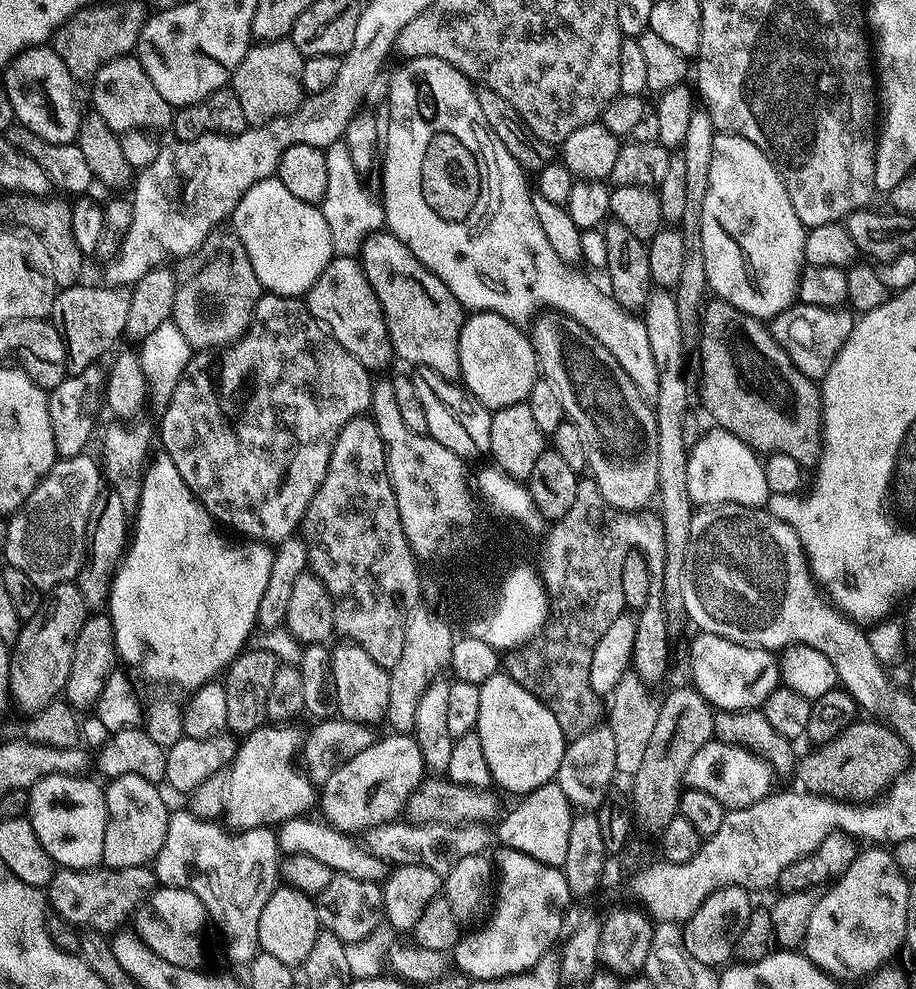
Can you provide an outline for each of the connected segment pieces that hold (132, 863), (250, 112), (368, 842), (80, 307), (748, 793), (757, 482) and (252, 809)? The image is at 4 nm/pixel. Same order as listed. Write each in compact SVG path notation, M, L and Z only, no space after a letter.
M122 774L107 781L104 797L108 821L106 838L102 842L103 867L142 867L155 861L158 850L162 850L162 842L166 842L170 815L170 807L160 791L146 778L138 778L138 774Z
M290 38L253 43L230 81L232 92L238 94L238 102L242 105L249 126L285 116L304 101L306 93L302 86L302 66L305 59Z
M400 823L379 824L377 828L367 829L362 836L363 847L369 854L389 865L424 864L441 878L457 865L460 856L475 855L479 849L480 842L471 829L456 829L444 824Z
M79 282L71 288L61 288L52 304L50 319L64 340L69 376L82 374L82 370L93 367L104 355L107 357L121 343L120 336L126 333L126 318L130 318L131 287L99 287L90 288L85 282Z
M711 739L698 750L693 761L686 770L684 783L687 787L706 790L718 802L722 802L725 810L733 808L749 808L754 802L765 800L772 795L774 785L772 785L774 769L771 764L767 764L762 757L755 756L750 750L740 748L736 744L728 744L724 740Z
M712 426L700 441L691 445L686 466L686 490L693 505L737 504L747 508L764 508L770 495L765 465L761 457L753 452L734 434Z
M268 722L243 737L230 765L230 802L226 820L233 829L279 826L285 820L303 817L318 804L318 788L303 771L296 769L302 752L302 734L292 722Z

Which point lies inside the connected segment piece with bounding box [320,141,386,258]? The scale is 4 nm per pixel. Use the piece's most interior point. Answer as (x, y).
(352, 212)

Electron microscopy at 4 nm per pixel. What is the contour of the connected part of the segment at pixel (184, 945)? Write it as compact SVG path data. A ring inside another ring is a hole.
M157 887L134 913L134 931L141 943L158 958L174 962L174 966L199 969L204 960L204 924L206 913L202 902L185 888Z

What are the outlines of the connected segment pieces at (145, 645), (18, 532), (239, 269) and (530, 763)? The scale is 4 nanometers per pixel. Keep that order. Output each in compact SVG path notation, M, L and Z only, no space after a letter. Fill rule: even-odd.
M163 450L157 451L145 467L130 539L123 558L116 565L106 605L106 615L112 623L112 643L116 645L121 665L140 668L141 674L152 680L199 690L224 672L220 664L216 664L216 668L208 664L208 644L220 644L220 640L224 640L224 660L232 660L245 651L249 636L258 624L258 604L266 591L274 552L259 542L235 544L223 534L182 480L174 460ZM200 612L208 612L208 640L200 640Z
M88 454L79 456L65 456L57 459L56 464L40 480L40 484L26 498L26 502L16 512L11 513L8 520L6 542L2 545L2 552L8 559L11 567L22 570L34 586L47 590L75 581L76 575L82 570L84 557L88 554L86 546L86 522L90 522L90 506L94 506L94 498L102 491L102 468L88 457Z
M217 230L211 236L207 236L188 256L179 257L175 265L176 273L176 297L174 298L174 310L172 319L186 338L186 342L196 350L219 350L233 344L247 330L252 321L252 315L262 295L262 289L258 282L258 274L254 274L254 266L250 266L250 258L246 254L246 246L237 238L235 231Z
M501 670L494 674L494 678L486 678L486 682L480 685L480 693L478 694L478 722L476 723L475 732L478 738L482 738L482 750L486 753L486 763L490 766L490 774L492 775L492 783L497 789L505 788L508 792L520 792L516 794L527 794L538 790L538 786L550 784L555 781L556 771L564 757L564 749L566 747L566 737L562 734L562 726L558 726L558 718L554 718L554 714L550 714L550 710L538 698L534 698L534 694L530 694L530 690L526 690L518 682L514 682L514 678L509 676L507 671Z

